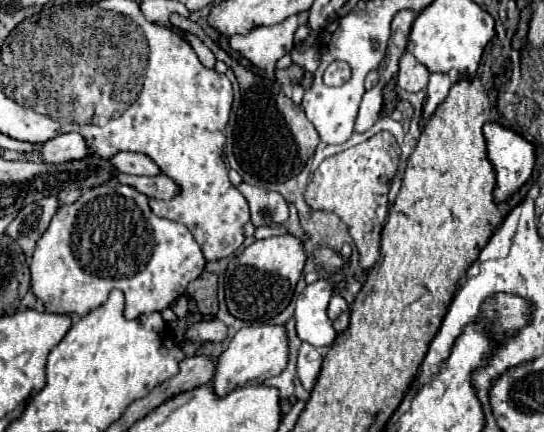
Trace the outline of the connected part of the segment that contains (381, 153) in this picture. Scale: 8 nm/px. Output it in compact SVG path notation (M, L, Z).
M379 132L369 140L325 158L305 186L305 202L315 210L337 214L347 226L361 254L361 268L369 270L379 256L379 234L387 218L387 192L399 166L395 136Z

